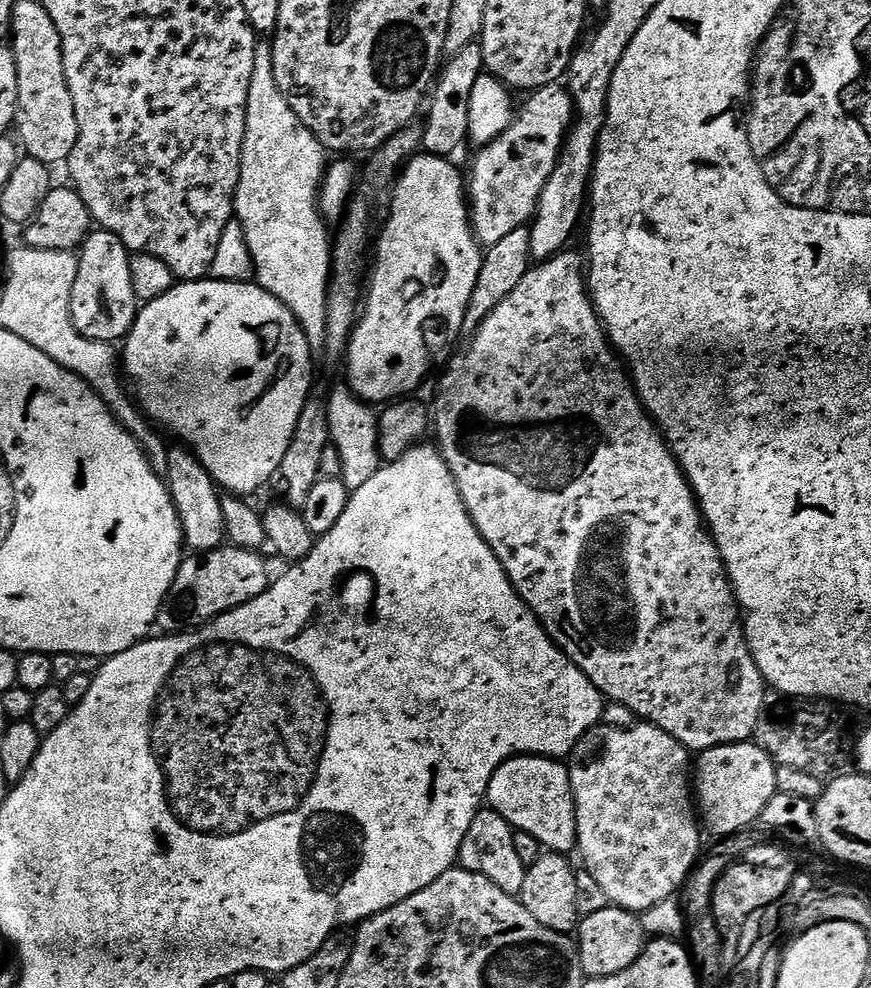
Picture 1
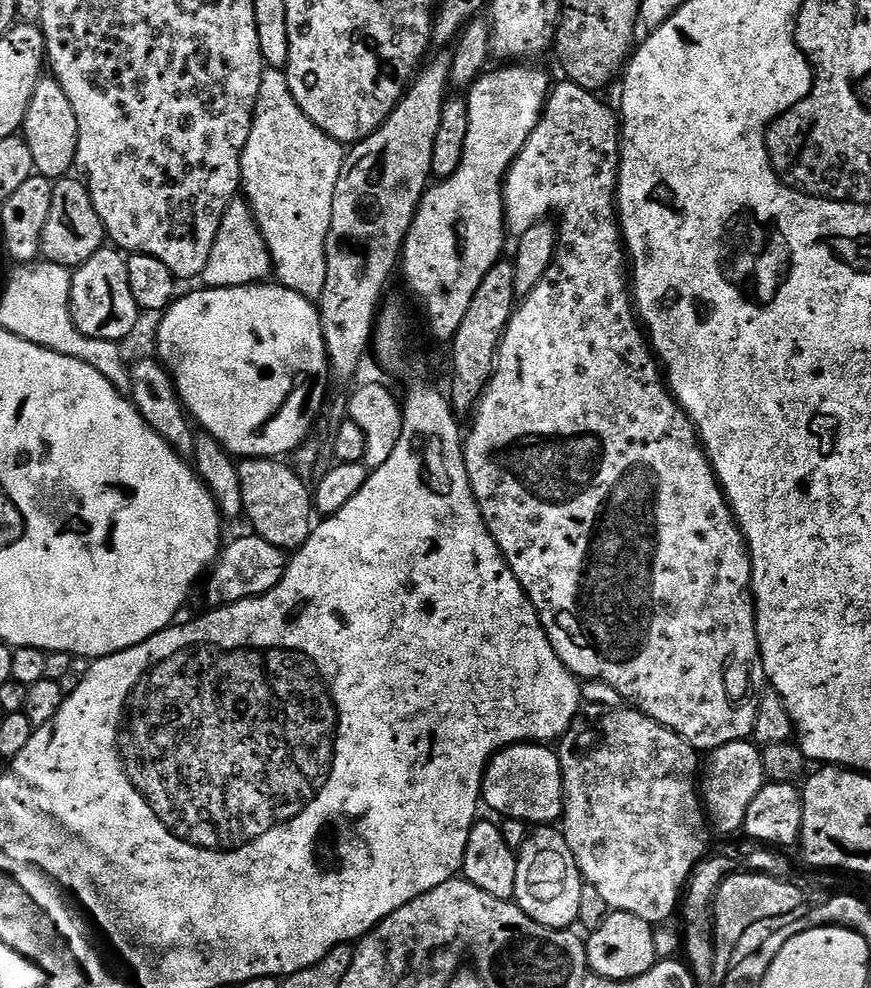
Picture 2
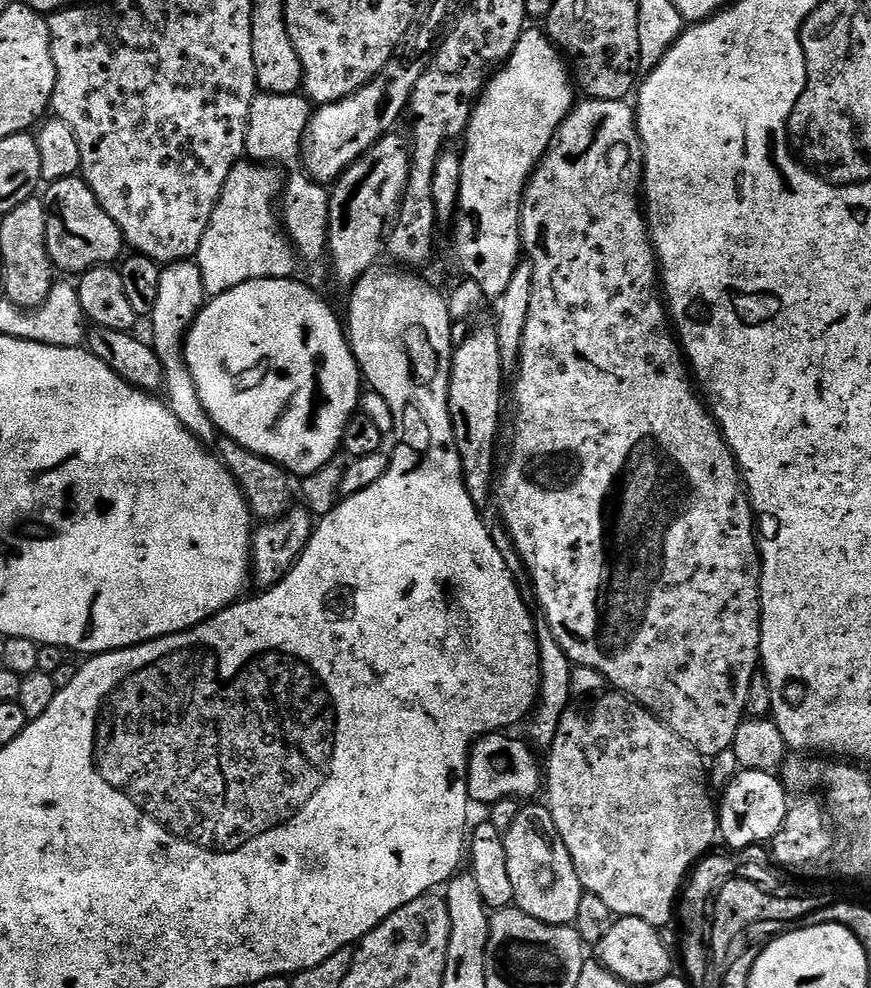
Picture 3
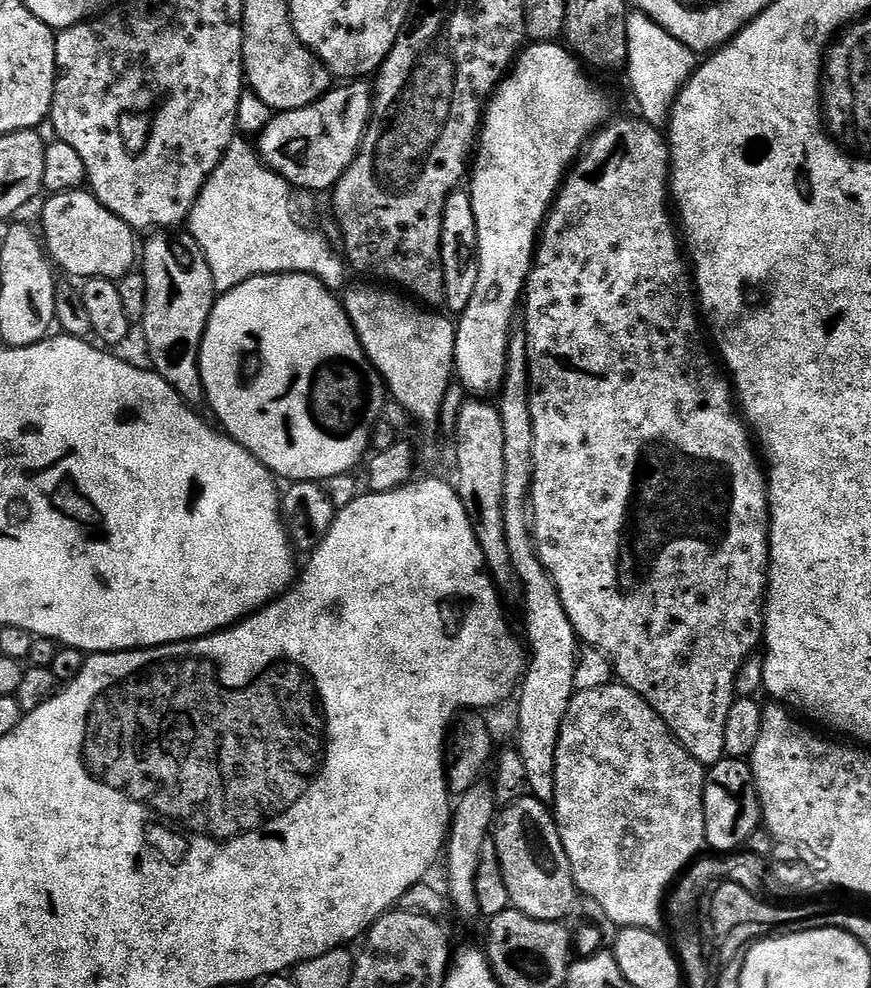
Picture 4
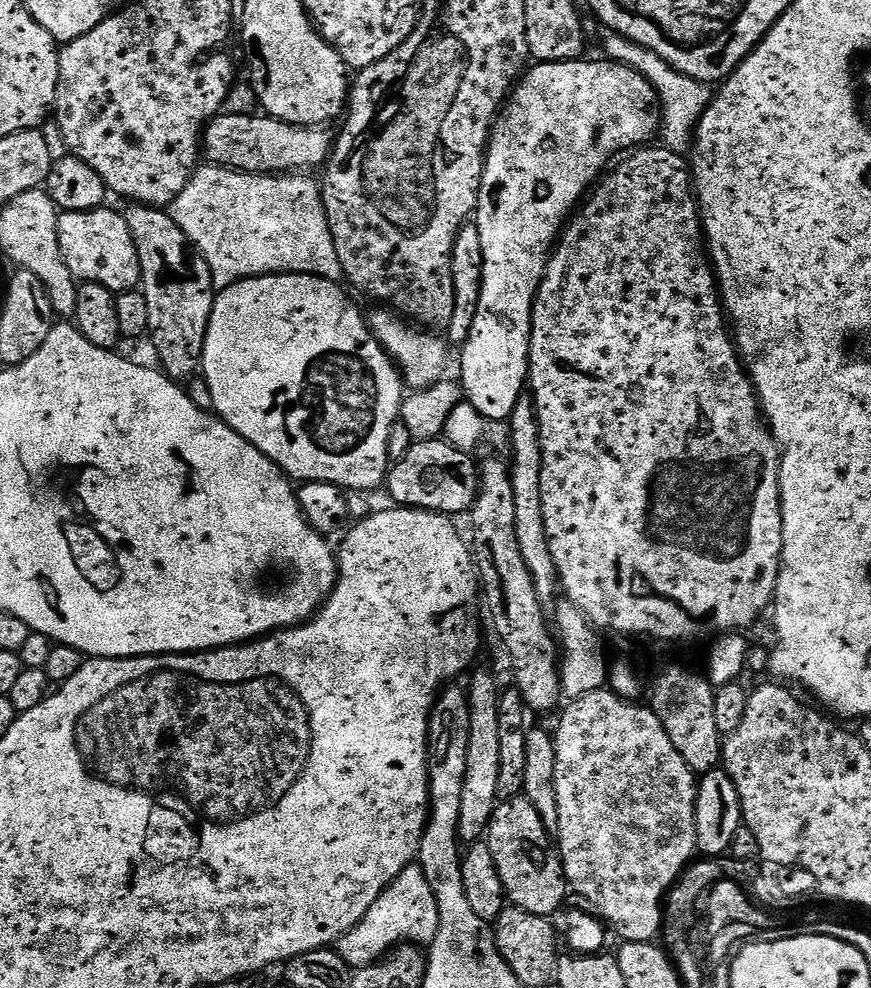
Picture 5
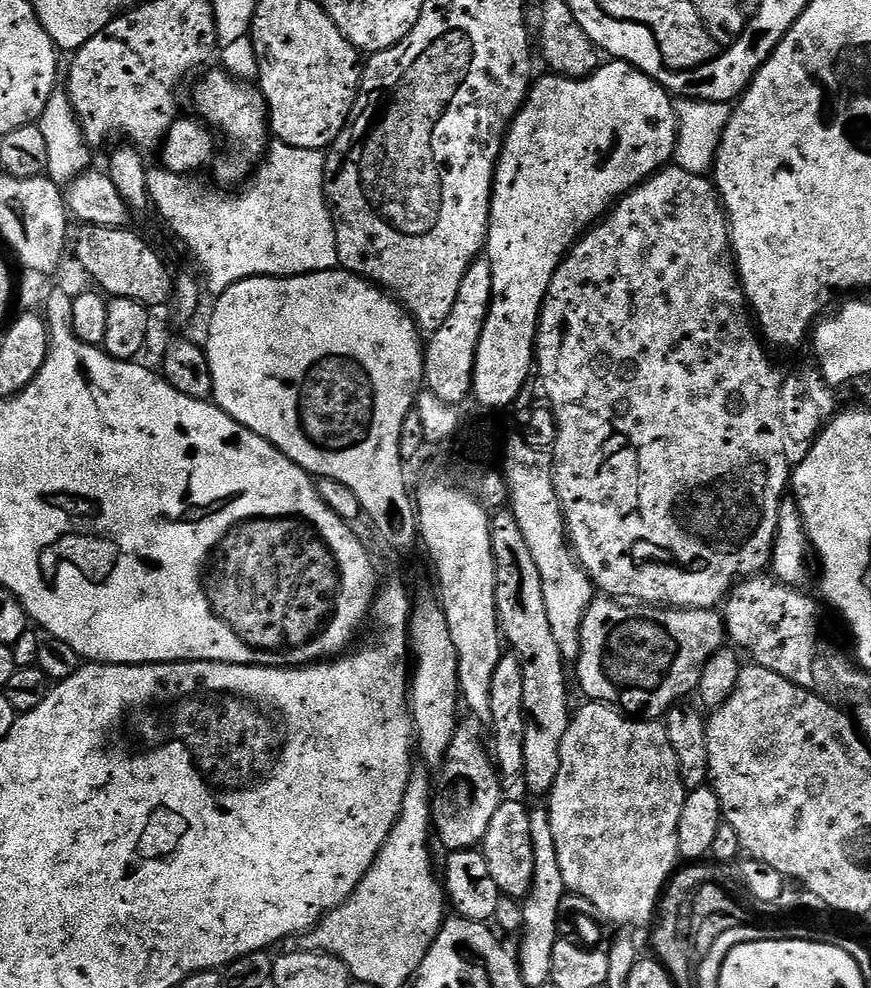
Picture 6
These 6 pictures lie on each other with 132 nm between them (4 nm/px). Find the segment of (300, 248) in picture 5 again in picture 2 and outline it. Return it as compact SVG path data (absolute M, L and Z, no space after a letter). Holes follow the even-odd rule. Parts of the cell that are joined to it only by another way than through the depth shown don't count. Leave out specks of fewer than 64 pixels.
M237 198L224 211L222 226L218 226L218 238L214 238L214 250L210 250L210 258L206 262L203 283L209 288L241 288L247 284L267 281L272 275L272 259L260 228L256 225L256 219L252 217L252 210L243 199Z

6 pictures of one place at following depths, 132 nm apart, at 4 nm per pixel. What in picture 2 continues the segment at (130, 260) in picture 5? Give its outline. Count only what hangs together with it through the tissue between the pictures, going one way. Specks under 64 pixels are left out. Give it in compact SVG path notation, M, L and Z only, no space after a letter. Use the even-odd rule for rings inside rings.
M61 178L52 186L50 198L50 218L46 218L46 230L42 230L40 251L43 259L49 264L57 264L69 270L79 268L90 254L105 247L106 233L102 218L98 218L98 210L94 210L92 196L83 179Z

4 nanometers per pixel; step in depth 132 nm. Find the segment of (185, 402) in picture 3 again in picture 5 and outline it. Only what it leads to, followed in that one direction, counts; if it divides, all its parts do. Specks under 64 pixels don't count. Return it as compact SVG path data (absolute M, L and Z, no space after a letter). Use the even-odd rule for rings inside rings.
M133 203L129 208L132 209L127 209L123 215L126 218L126 226L130 226L130 234L134 238L140 263L140 288L146 298L148 315L146 336L147 339L152 339L152 348L160 355L159 367L164 375L172 377L177 382L184 382L197 375L204 359L204 339L218 289L212 281L210 266L200 257L196 247L190 243L167 211L138 203Z

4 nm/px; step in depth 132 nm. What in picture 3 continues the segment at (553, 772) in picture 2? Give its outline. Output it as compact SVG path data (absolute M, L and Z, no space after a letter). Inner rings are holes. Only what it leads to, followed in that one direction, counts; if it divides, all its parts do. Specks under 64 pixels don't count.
M503 731L489 732L473 743L468 753L468 799L473 805L491 806L503 800L531 801L541 795L546 776L542 764L520 740Z

